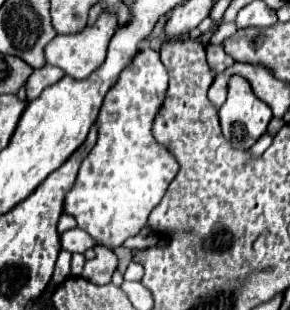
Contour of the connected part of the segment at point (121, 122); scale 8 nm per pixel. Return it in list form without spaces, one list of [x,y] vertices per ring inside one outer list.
[[[152,48],[140,50],[132,62],[124,68],[124,72],[118,78],[118,84],[114,84],[102,104],[100,116],[98,116],[98,142],[90,150],[90,154],[84,158],[78,178],[70,192],[64,198],[64,214],[76,218],[78,228],[86,230],[94,240],[102,242],[108,248],[118,248],[124,244],[126,238],[136,236],[140,228],[146,224],[150,212],[158,206],[162,196],[166,194],[170,182],[178,174],[178,162],[166,150],[166,146],[158,144],[152,134],[152,122],[158,114],[158,108],[162,106],[162,100],[166,96],[168,88],[168,72],[164,64],[160,62],[160,54]]]

